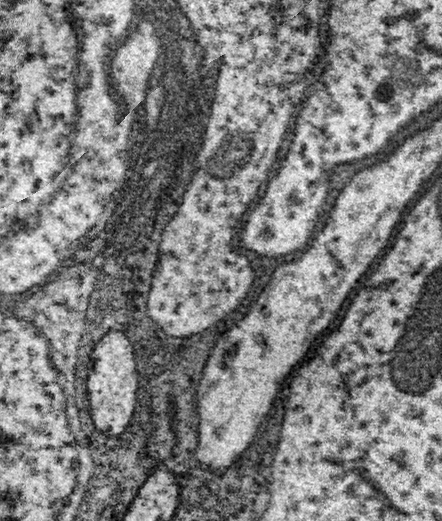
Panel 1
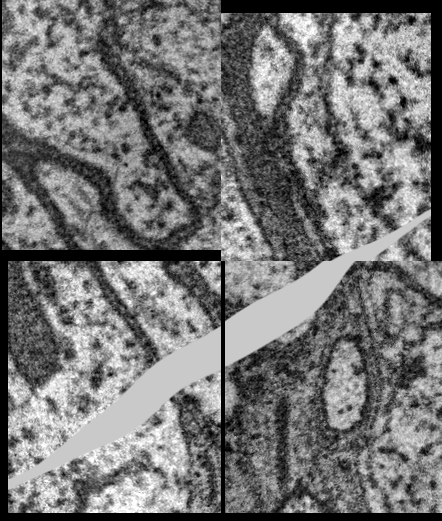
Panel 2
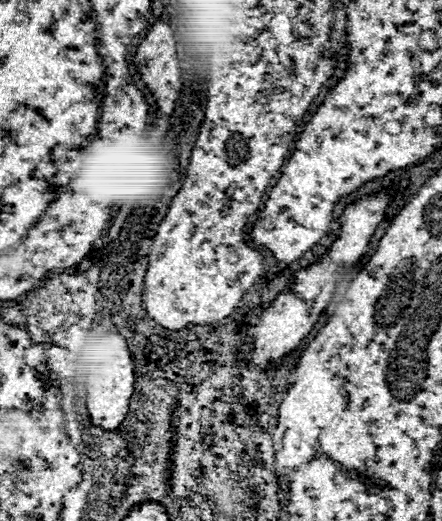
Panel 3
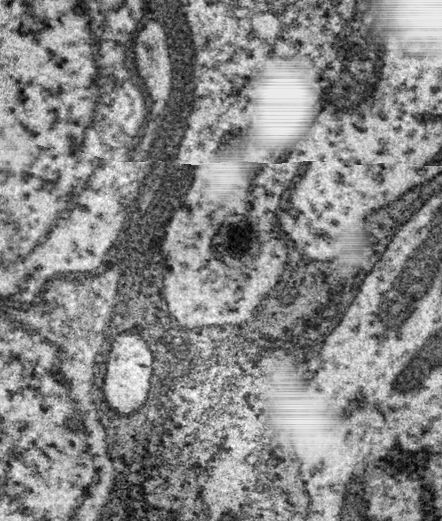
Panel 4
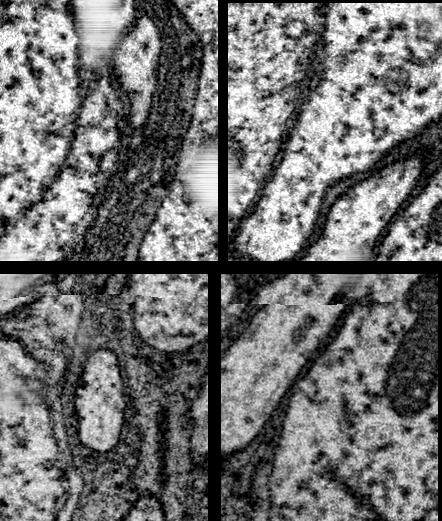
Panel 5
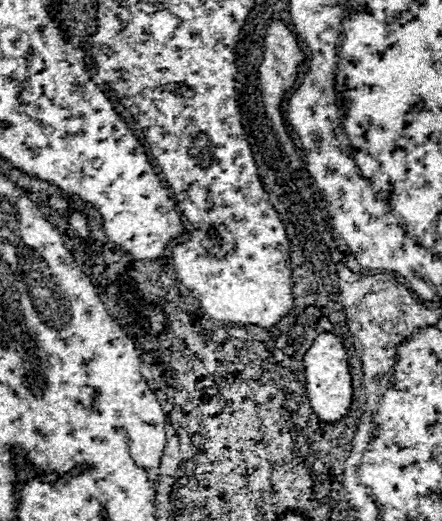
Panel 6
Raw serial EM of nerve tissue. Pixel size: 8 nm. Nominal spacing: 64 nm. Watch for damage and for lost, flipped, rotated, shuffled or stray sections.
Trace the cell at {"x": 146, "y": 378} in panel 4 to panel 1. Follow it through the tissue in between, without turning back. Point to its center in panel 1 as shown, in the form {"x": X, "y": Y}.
{"x": 113, "y": 381}

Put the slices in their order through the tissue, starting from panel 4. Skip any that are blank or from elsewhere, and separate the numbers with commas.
4, 6, 3, 2, 5, 1

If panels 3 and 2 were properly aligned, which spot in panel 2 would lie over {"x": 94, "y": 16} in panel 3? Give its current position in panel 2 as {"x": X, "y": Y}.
{"x": 329, "y": 19}

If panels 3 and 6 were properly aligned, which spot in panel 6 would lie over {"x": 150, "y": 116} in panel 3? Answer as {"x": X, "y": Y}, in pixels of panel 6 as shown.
{"x": 291, "y": 116}

